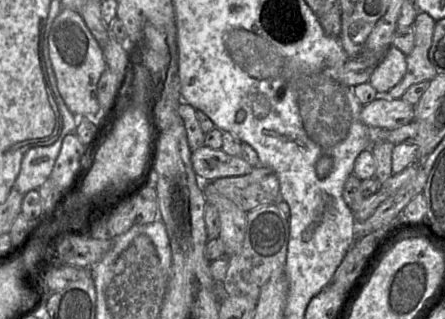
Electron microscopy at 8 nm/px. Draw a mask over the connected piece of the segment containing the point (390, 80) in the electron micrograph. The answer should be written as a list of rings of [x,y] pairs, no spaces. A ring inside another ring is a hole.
[[[391,46],[375,66],[368,82],[378,93],[388,93],[402,80],[406,69],[406,55]]]

